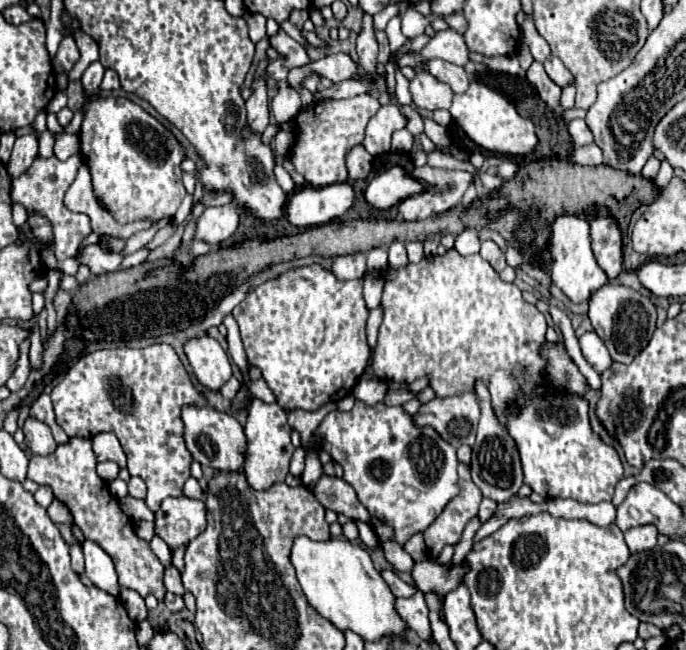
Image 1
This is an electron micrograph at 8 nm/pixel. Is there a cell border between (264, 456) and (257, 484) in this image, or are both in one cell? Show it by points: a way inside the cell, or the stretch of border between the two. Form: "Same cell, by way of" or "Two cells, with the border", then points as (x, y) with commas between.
Same cell, by way of (262, 470)

